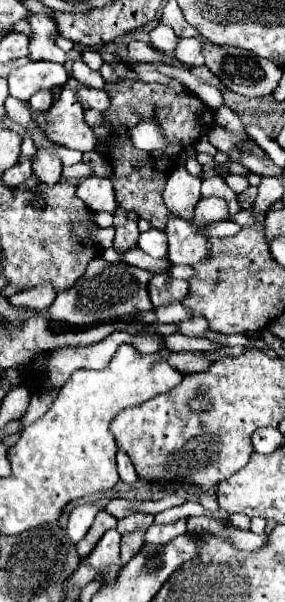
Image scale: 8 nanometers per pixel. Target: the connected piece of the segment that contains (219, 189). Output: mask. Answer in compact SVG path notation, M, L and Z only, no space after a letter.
M215 176L203 180L201 185L201 196L216 196L226 199L228 204L230 204L230 216L241 210L241 206L238 205L238 201L236 201L236 193L234 193L226 183L224 183L224 178L221 176Z

